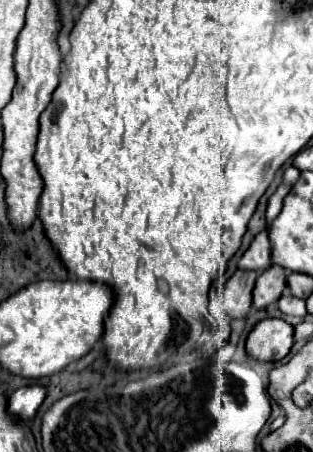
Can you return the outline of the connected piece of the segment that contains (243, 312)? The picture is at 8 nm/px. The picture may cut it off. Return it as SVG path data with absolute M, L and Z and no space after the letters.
M235 271L221 295L223 307L231 319L243 319L251 309L251 291L255 287L255 271Z

